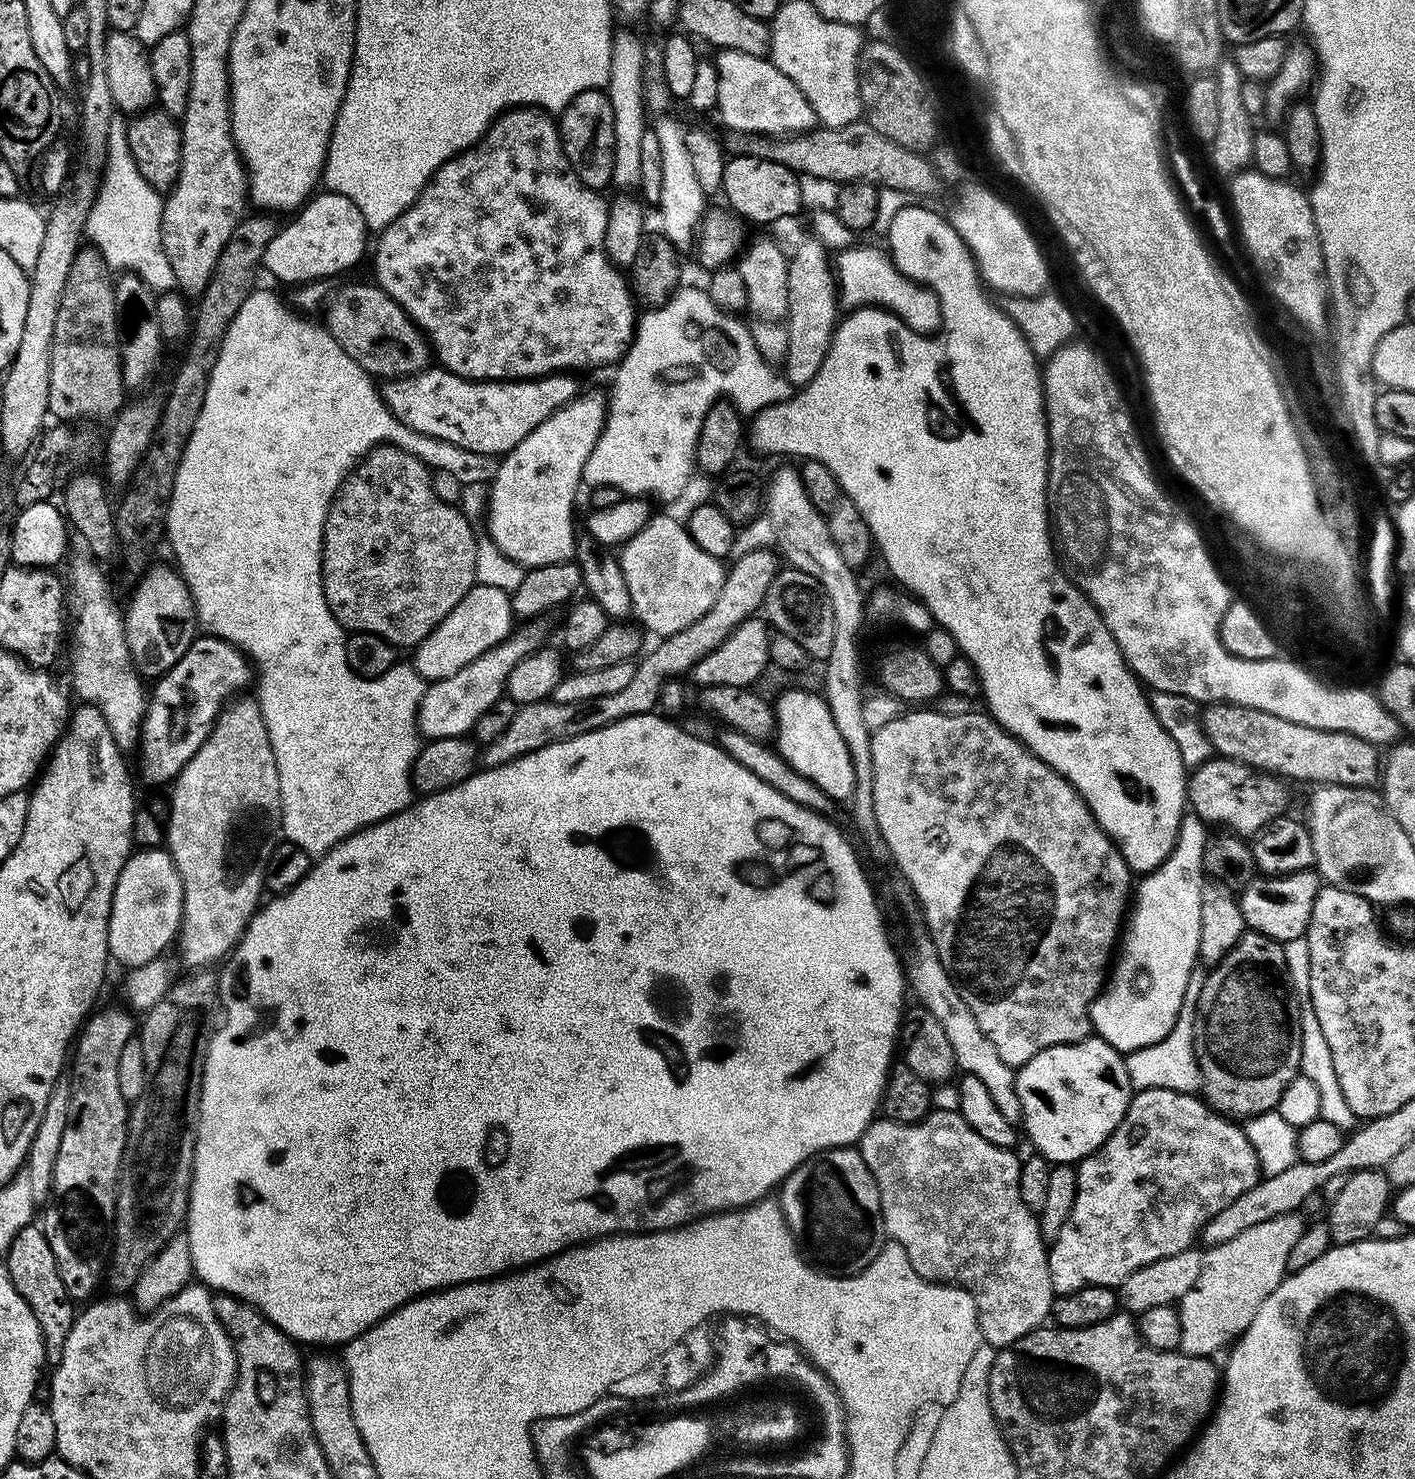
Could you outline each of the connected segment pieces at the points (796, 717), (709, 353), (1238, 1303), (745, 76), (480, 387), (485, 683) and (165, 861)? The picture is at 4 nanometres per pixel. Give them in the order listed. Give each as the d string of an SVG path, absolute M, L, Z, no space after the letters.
M784 692L774 700L776 714L776 735L774 747L780 757L794 766L798 774L810 778L830 799L837 802L848 802L856 789L854 762L850 750L834 726L834 718L828 709L828 702L823 695L814 696L810 692Z
M687 286L660 308L645 311L637 319L632 343L616 370L604 429L586 462L582 480L585 485L617 488L625 497L676 500L683 494L694 473L700 427L716 401L723 398L739 413L755 414L790 396L788 381L765 361L758 346L750 343L747 323L739 315L716 308L707 291Z
M1291 1212L1278 1218L1270 1218L1270 1222L1262 1222L1238 1234L1238 1238L1230 1238L1230 1242L1222 1242L1222 1246L1208 1248L1204 1252L1202 1274L1198 1274L1198 1282L1178 1301L1180 1321L1182 1322L1182 1342L1179 1351L1188 1356L1206 1356L1212 1358L1216 1351L1227 1349L1239 1340L1241 1334L1254 1322L1254 1314L1266 1302L1268 1295L1284 1281L1288 1272L1286 1258L1290 1258L1290 1250L1298 1237L1302 1235L1306 1220L1303 1215Z
M720 50L715 55L714 63L718 70L716 108L725 129L756 132L759 136L769 138L784 138L789 134L804 134L817 127L814 110L810 102L806 102L802 90L798 90L798 86L794 86L794 82L790 82L782 70L775 68L771 59L742 54L738 50Z
M429 366L414 376L401 376L383 385L388 409L410 430L445 440L475 454L503 457L534 426L576 399L582 385L572 374L537 376L534 380L467 380L443 366Z
M513 631L511 636L500 643L485 647L481 656L474 657L457 672L442 677L437 684L429 683L416 712L416 727L421 737L441 740L447 736L468 736L475 729L482 713L490 710L490 706L494 706L494 702L505 695L510 670L514 670L522 658L536 651L541 644L542 640L536 632Z
M139 849L129 855L127 862L120 871L115 894L112 899L111 917L108 919L108 948L109 955L133 968L145 965L154 959L159 959L166 946L175 941L179 927L183 921L184 891L182 890L181 876L173 864L172 856L167 849Z

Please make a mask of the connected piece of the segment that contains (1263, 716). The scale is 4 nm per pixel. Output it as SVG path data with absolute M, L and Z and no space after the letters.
M1209 704L1200 713L1202 730L1206 730L1206 738L1210 738L1210 746L1216 756L1225 756L1227 760L1237 760L1261 772L1271 772L1281 778L1292 780L1313 780L1313 785L1341 784L1351 788L1372 788L1382 776L1382 756L1377 745L1366 742L1362 738L1352 736L1348 732L1331 732L1318 730L1310 726L1302 726L1298 722L1290 722L1286 718L1278 718L1278 714L1270 714L1266 710L1247 708L1241 704Z

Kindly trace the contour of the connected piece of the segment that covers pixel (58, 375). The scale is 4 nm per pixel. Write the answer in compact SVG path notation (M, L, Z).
M77 253L75 267L69 272L65 289L62 290L60 309L54 323L52 349L49 358L49 406L48 411L60 422L76 422L87 416L115 417L126 400L124 376L120 373L120 345L118 343L118 324L114 317L111 303L104 304L104 299L114 292L114 276L101 255L95 260L84 260L84 255Z

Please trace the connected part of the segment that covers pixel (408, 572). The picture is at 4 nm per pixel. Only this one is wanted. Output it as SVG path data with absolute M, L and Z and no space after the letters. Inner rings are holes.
M381 446L372 449L352 469L348 479L341 484L340 491L332 500L332 505L328 508L328 520L324 523L324 561L322 562L324 593L334 618L338 618L340 625L349 633L369 632L370 634L378 634L383 640L395 644L397 649L404 650L404 648L412 647L412 649L415 649L425 643L430 633L436 631L445 620L449 619L454 609L464 604L466 594L477 587L476 542L478 536L477 533L472 533L473 521L465 516L457 505L447 504L436 497L432 480L433 473L424 461L416 456L411 456L409 452L401 452L399 448Z

